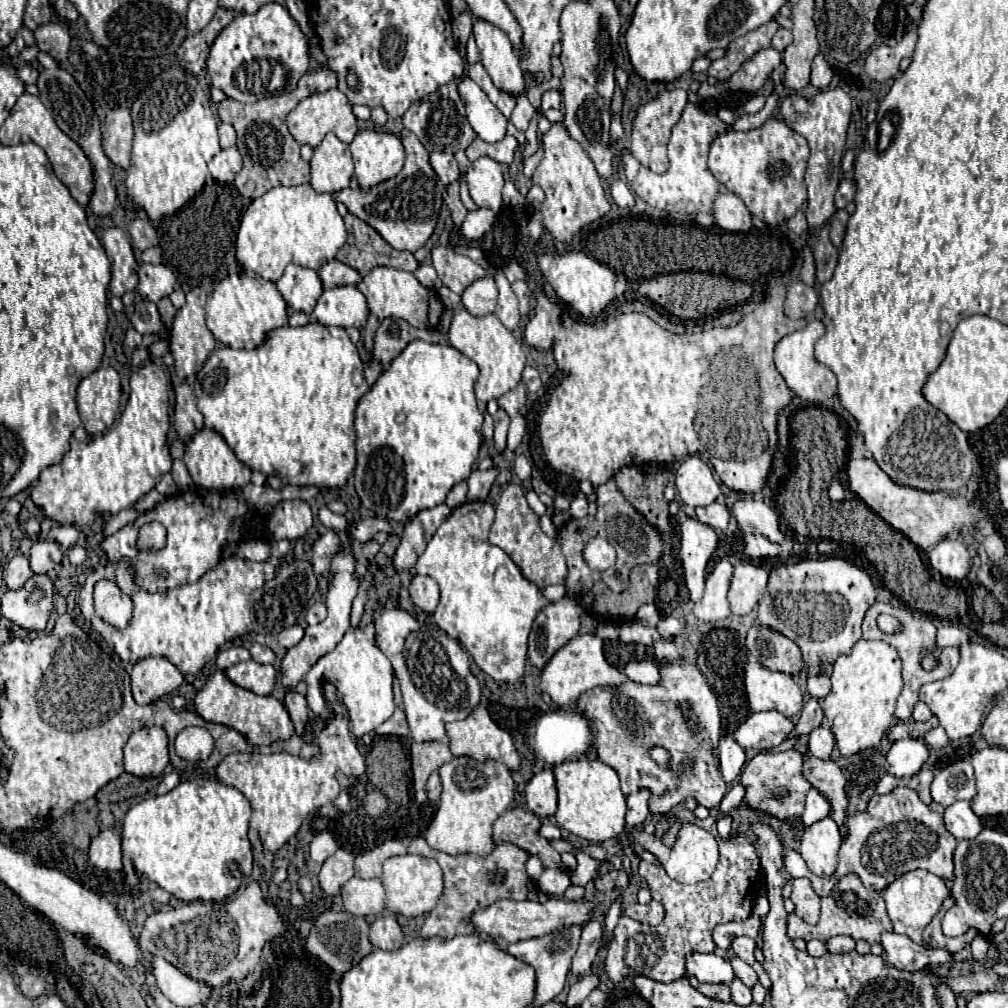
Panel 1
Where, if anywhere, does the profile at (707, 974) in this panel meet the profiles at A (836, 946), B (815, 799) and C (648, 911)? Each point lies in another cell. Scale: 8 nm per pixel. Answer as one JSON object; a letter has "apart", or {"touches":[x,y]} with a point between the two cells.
{"A":"apart","B":"apart","C":"apart"}

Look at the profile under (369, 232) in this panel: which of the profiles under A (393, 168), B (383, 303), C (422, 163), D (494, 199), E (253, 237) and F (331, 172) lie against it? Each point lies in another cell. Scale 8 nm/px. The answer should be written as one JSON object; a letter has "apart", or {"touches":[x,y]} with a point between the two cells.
{"A":"apart","B":{"touches":[390,267]},"C":{"touches":[379,233]},"D":"apart","E":{"touches":[346,238]},"F":"apart"}

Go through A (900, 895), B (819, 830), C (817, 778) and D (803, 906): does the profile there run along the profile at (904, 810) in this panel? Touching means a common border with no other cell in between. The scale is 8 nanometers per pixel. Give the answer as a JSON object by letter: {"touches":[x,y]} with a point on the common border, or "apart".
{"A":{"touches":[914,870]},"B":{"touches":[814,872]},"C":{"touches":[845,824]},"D":{"touches":[810,883]}}

